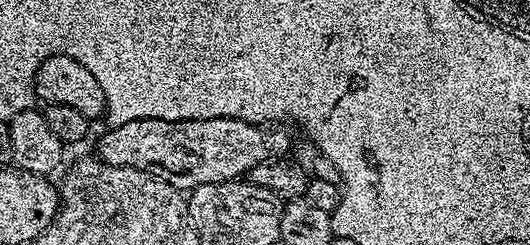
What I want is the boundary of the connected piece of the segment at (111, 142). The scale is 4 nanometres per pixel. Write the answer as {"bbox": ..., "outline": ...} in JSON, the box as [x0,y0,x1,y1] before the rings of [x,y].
{"bbox":[99,118,292,190],"outline":[[[238,118],[205,120],[135,120],[116,124],[100,140],[99,159],[110,166],[142,170],[181,190],[226,184],[247,177],[254,166],[289,155],[292,136],[284,126],[242,122]]]}

